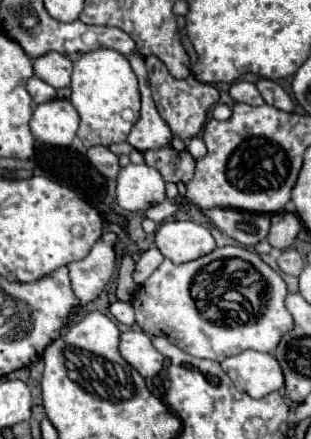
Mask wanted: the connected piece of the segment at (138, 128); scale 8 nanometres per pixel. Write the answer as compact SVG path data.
M131 53L127 57L131 63L131 69L135 71L139 79L139 89L141 89L141 119L133 125L127 143L133 145L137 151L147 151L147 149L159 149L169 143L171 131L165 125L165 121L159 117L155 103L151 99L151 89L149 89L149 79L147 79L147 69L145 61L139 53Z

